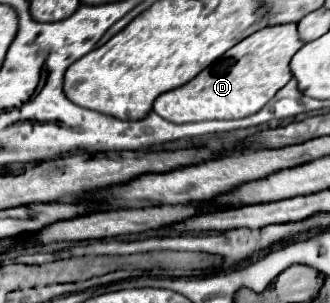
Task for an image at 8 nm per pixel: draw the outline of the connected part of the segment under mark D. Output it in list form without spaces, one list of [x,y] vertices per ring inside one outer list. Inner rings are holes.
[[[296,24],[262,28],[230,48],[218,62],[202,70],[186,86],[162,94],[154,102],[154,112],[176,124],[200,120],[234,120],[256,114],[274,98],[280,88],[290,82],[290,60],[302,46],[304,42],[298,38]]]

